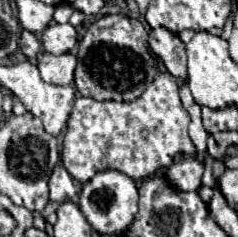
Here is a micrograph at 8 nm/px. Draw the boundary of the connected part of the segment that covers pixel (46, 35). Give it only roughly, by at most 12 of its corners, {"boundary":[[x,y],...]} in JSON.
{"boundary":[[51,22],[41,32],[49,54],[65,54],[77,46],[71,24]]}

